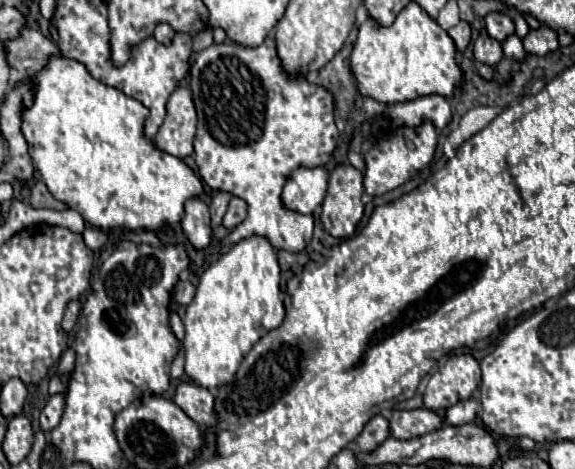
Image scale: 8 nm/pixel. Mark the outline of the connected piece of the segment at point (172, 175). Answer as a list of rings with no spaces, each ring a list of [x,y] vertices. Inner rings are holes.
[[[57,54],[49,56],[45,68],[41,68],[41,70],[31,78],[31,82],[33,82],[33,104],[23,110],[23,116],[21,116],[21,118],[23,118],[21,130],[23,130],[23,136],[25,136],[27,144],[29,144],[31,160],[33,160],[33,164],[35,164],[35,168],[39,170],[43,182],[47,184],[47,188],[49,188],[49,192],[51,192],[53,198],[65,202],[69,208],[77,210],[77,212],[83,216],[83,220],[85,220],[87,224],[91,224],[91,226],[95,226],[95,228],[101,228],[101,230],[111,230],[111,228],[117,228],[117,226],[125,226],[127,230],[139,230],[139,228],[151,228],[151,230],[155,230],[155,228],[159,228],[159,226],[163,226],[163,224],[171,224],[171,226],[173,226],[173,224],[177,224],[177,222],[183,218],[183,204],[185,204],[185,200],[191,198],[191,196],[199,196],[201,190],[203,190],[203,184],[201,184],[201,180],[193,174],[193,170],[191,170],[183,160],[179,160],[179,158],[175,158],[175,156],[171,156],[171,154],[165,154],[165,152],[157,150],[157,148],[153,146],[153,142],[143,136],[143,122],[145,122],[149,110],[147,110],[139,100],[125,96],[125,94],[123,94],[121,90],[117,90],[117,88],[111,88],[111,86],[101,84],[99,80],[95,80],[95,78],[87,72],[87,68],[85,68],[81,62],[75,62],[73,58],[65,58],[65,56],[57,56]]]

